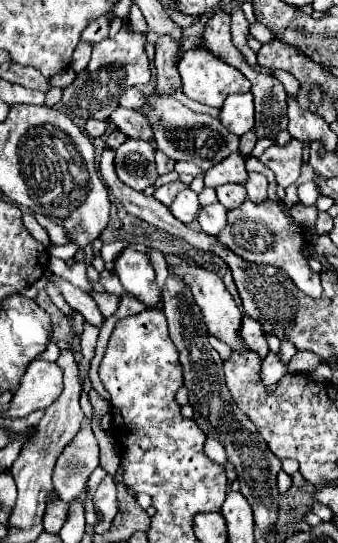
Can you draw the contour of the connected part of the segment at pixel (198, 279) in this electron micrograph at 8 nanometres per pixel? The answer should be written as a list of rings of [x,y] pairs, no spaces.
[[[165,255],[165,261],[167,261],[167,269],[171,275],[179,277],[187,289],[191,289],[193,297],[195,297],[195,303],[199,305],[203,317],[205,317],[205,323],[207,323],[207,329],[211,335],[215,335],[217,339],[225,341],[227,345],[231,345],[231,349],[239,349],[239,351],[247,351],[245,345],[239,345],[239,321],[241,321],[241,311],[239,307],[235,305],[233,297],[229,295],[229,291],[225,289],[223,285],[223,279],[211,271],[211,269],[205,269],[205,267],[197,267],[197,265],[189,265],[187,261],[183,261],[181,257],[177,255]]]

